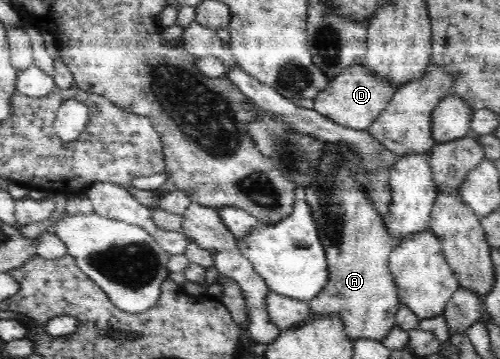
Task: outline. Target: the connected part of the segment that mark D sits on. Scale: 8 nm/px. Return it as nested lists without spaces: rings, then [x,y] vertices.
[[[354,64],[341,73],[313,99],[313,109],[338,124],[366,131],[386,108],[397,88],[388,80],[375,76],[366,65]]]

